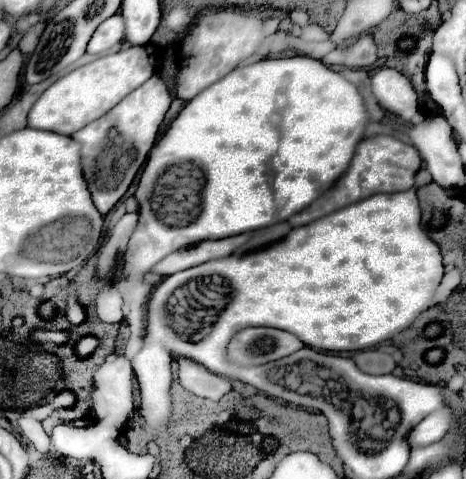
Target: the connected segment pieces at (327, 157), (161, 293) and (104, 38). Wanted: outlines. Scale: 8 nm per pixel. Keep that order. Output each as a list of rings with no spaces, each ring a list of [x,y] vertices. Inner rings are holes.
[[[312,57],[262,59],[258,63],[252,63],[252,65],[246,65],[246,67],[238,67],[232,73],[228,73],[224,79],[212,83],[208,89],[200,91],[194,99],[190,99],[182,107],[182,111],[170,123],[166,133],[150,149],[146,167],[142,171],[138,189],[134,193],[136,201],[140,203],[140,221],[138,221],[136,231],[132,233],[132,237],[128,241],[128,253],[126,253],[126,271],[128,271],[128,275],[130,275],[130,267],[132,267],[132,273],[136,277],[144,277],[160,259],[164,259],[168,253],[172,253],[172,251],[176,251],[180,247],[194,245],[194,243],[206,241],[206,239],[222,239],[222,237],[232,237],[232,235],[238,235],[238,233],[262,229],[266,225],[274,225],[274,223],[286,221],[294,213],[306,209],[314,199],[318,199],[346,171],[346,165],[350,163],[350,157],[354,153],[354,145],[362,137],[362,127],[364,127],[366,121],[368,121],[368,113],[364,109],[362,97],[358,95],[358,89],[352,83],[348,83],[340,73],[332,71],[322,61],[312,59]]]
[[[408,189],[402,193],[390,195],[372,195],[348,207],[342,207],[334,213],[334,221],[330,215],[312,221],[310,225],[302,225],[292,229],[284,239],[272,243],[266,249],[248,253],[248,255],[230,255],[222,259],[214,259],[192,269],[174,273],[162,279],[160,285],[154,287],[154,293],[148,301],[146,313],[146,335],[144,347],[134,359],[134,367],[166,367],[164,363],[172,363],[172,359],[182,357],[184,349],[194,349],[198,343],[182,343],[176,331],[170,327],[166,301],[186,281],[194,277],[206,275],[222,275],[230,279],[232,299],[228,307],[220,313],[218,325],[210,333],[218,333],[218,329],[244,329],[244,327],[276,327],[296,335],[304,345],[316,351],[360,351],[380,345],[386,339],[392,339],[396,333],[410,327],[410,323],[430,307],[432,295],[440,285],[444,265],[438,245],[422,231],[420,227],[420,207],[416,199],[416,191]]]
[[[112,15],[110,19],[102,21],[96,31],[92,33],[90,41],[88,41],[88,47],[86,47],[86,53],[92,53],[92,55],[102,55],[102,53],[108,53],[108,51],[116,51],[120,47],[124,39],[124,33],[122,33],[122,17]]]

